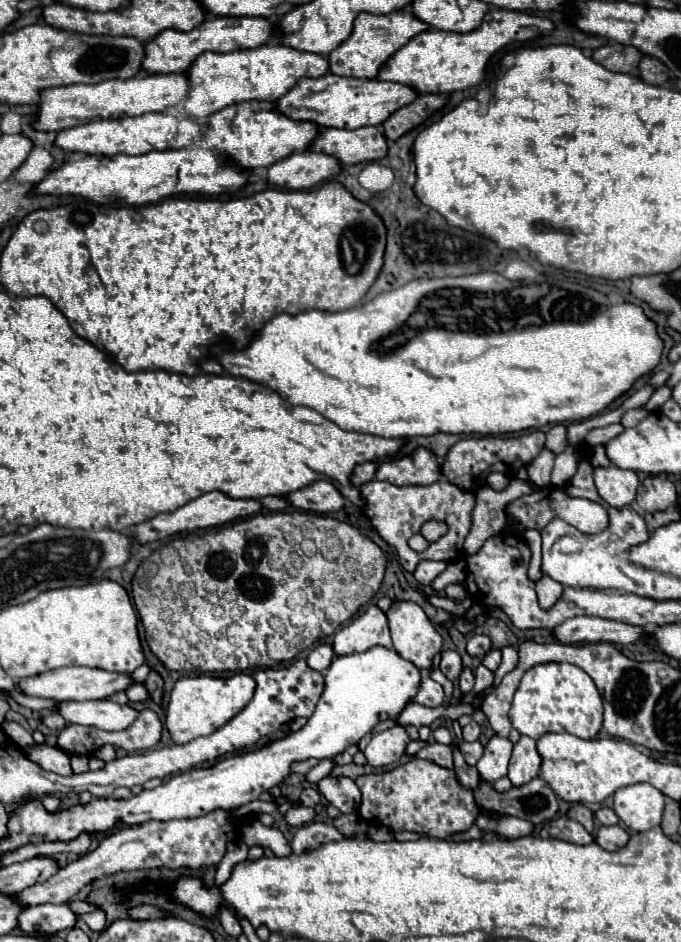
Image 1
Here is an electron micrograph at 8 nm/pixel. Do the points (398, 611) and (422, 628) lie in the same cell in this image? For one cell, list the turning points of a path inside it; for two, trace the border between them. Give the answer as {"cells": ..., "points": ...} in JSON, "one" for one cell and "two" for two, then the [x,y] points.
{"cells":"one","points":[[404,624]]}

